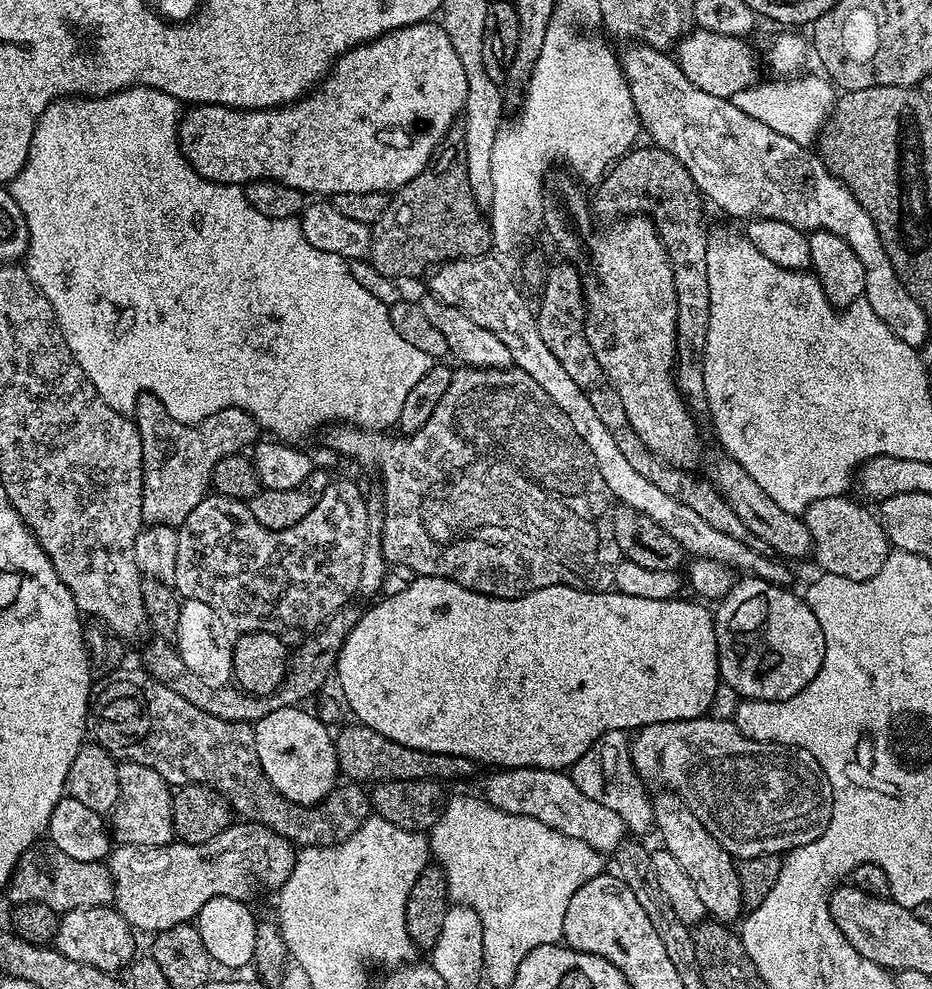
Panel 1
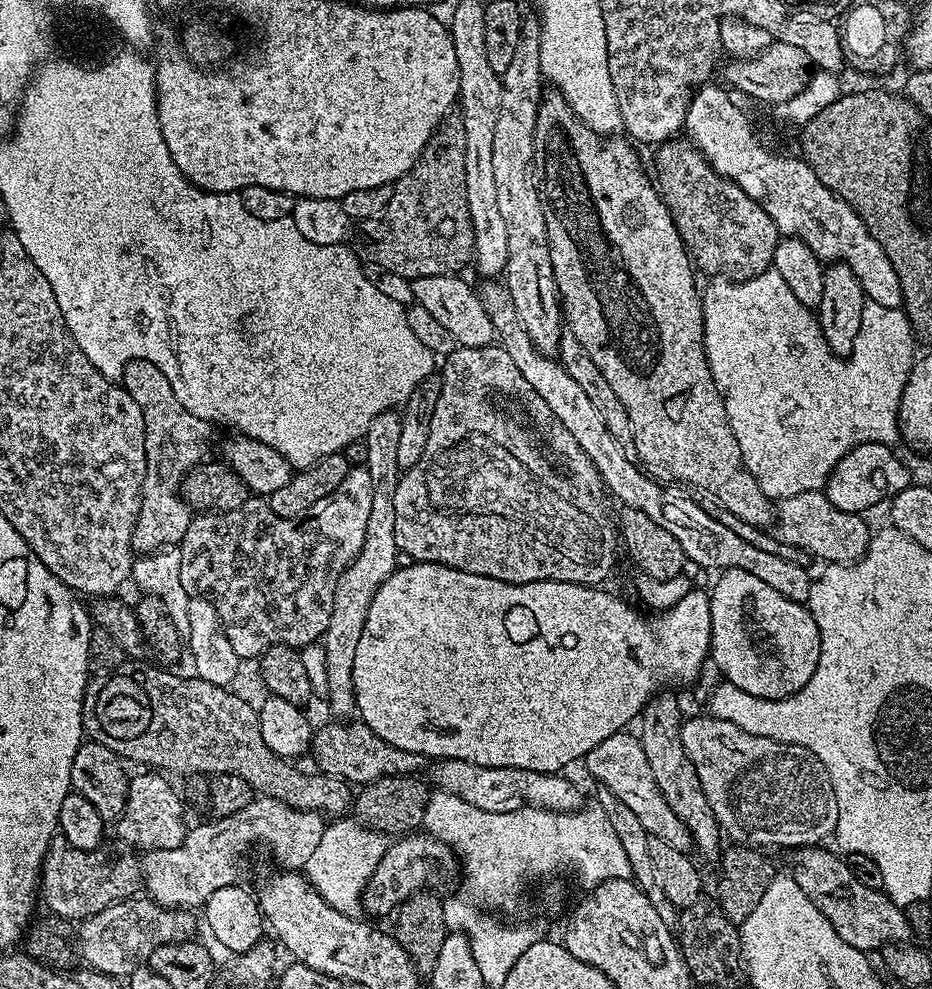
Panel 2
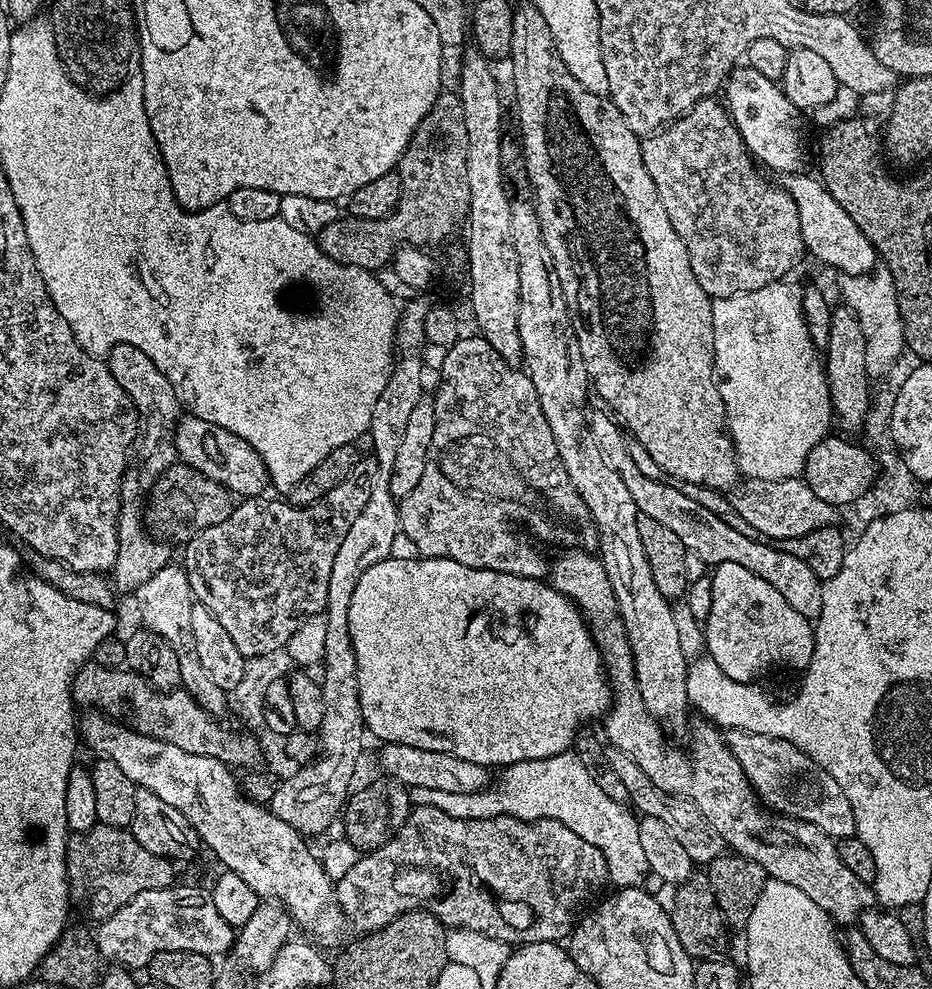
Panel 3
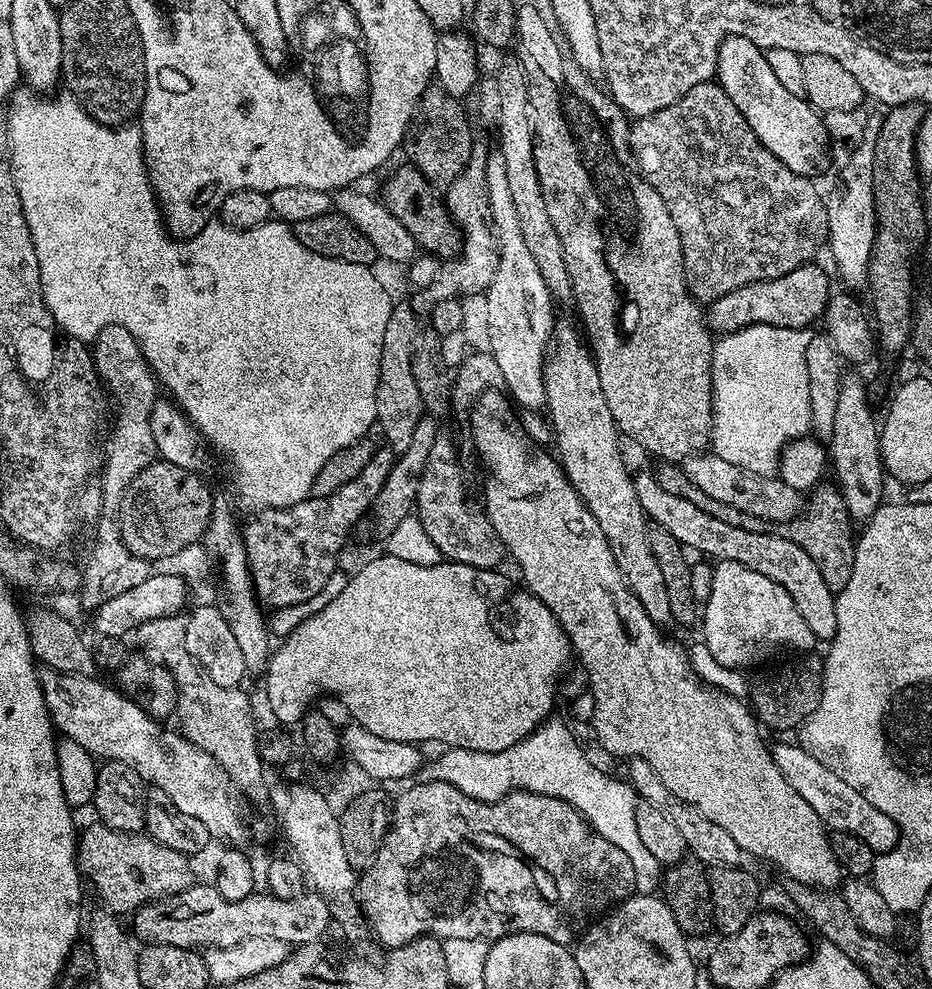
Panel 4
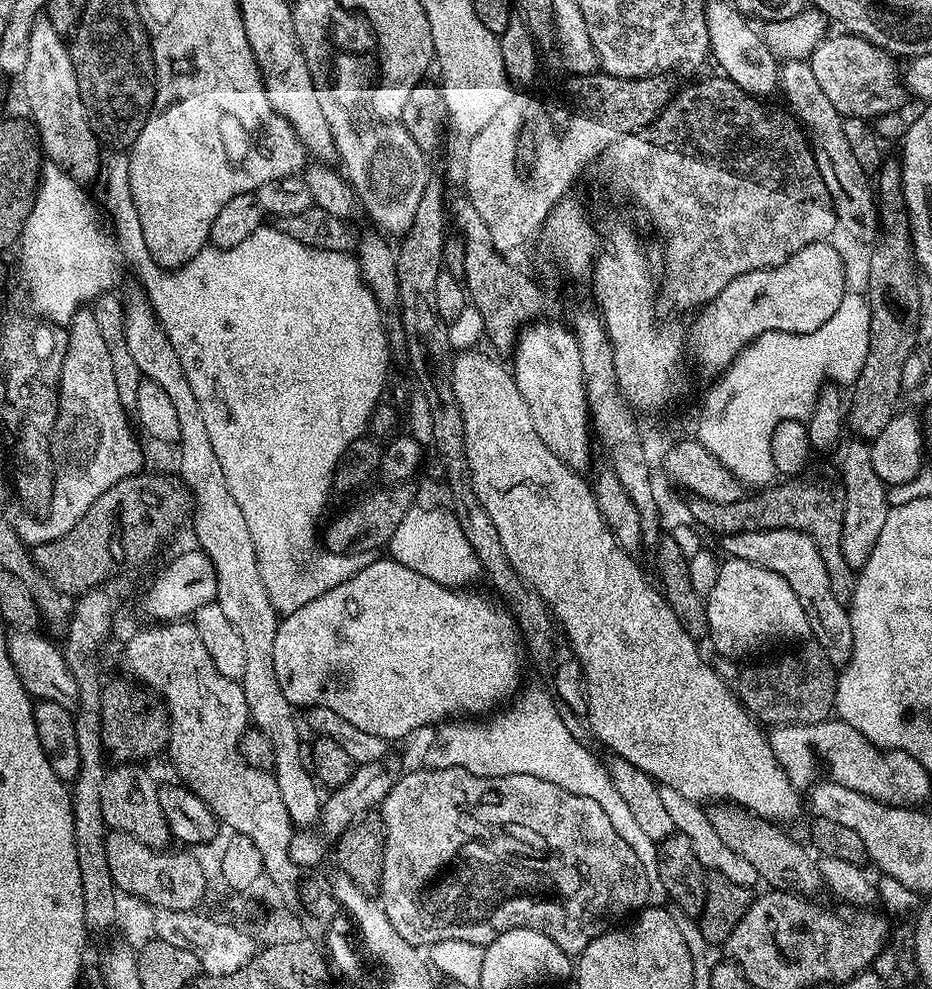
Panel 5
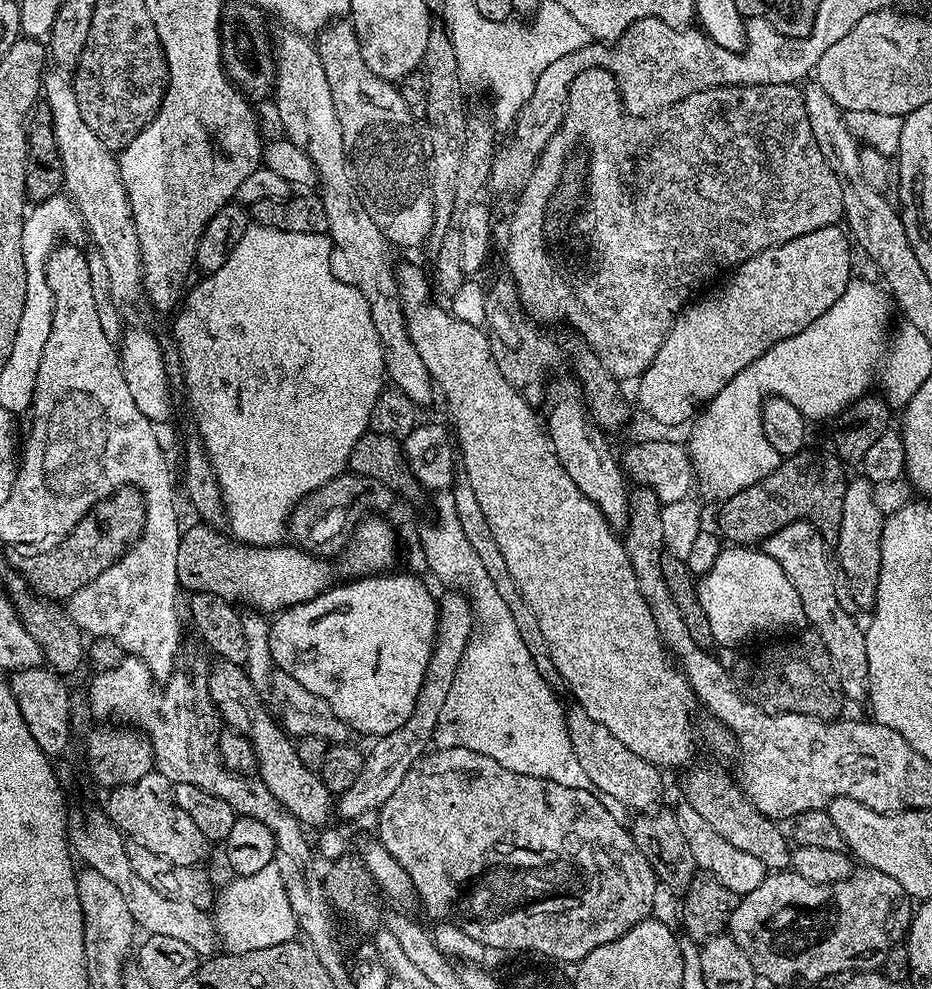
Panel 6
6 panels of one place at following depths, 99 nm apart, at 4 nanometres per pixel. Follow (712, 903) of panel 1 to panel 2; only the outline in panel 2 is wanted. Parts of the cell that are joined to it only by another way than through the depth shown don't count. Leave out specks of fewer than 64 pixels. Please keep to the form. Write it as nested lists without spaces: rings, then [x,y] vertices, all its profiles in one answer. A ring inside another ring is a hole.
[[[664,690],[653,695],[640,713],[640,745],[642,750],[646,750],[646,762],[650,762],[650,770],[654,770],[654,782],[658,782],[658,790],[662,790],[670,810],[674,810],[674,814],[678,814],[681,822],[688,827],[695,851],[700,851],[704,856],[715,857],[722,848],[720,824],[714,818],[714,810],[710,810],[710,802],[706,802],[706,794],[702,790],[698,774],[682,746],[680,704],[668,692],[671,691]]]

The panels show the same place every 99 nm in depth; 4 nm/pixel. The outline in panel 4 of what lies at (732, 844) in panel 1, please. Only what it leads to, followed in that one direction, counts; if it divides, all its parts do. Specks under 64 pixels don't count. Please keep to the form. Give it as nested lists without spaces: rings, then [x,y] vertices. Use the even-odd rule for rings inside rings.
[[[773,743],[770,751],[786,782],[790,782],[790,786],[794,786],[794,790],[798,790],[798,794],[802,794],[806,802],[810,802],[814,814],[818,814],[820,821],[833,833],[854,834],[862,838],[862,842],[866,842],[866,846],[870,846],[877,854],[891,852],[900,843],[900,827],[889,816],[882,814],[882,810],[870,806],[870,802],[866,802],[866,798],[862,798],[862,794],[854,790],[854,786],[842,782],[842,778],[838,778],[835,770],[829,768],[827,764],[818,762],[818,758],[811,756],[805,748],[800,747],[799,743],[776,745]]]

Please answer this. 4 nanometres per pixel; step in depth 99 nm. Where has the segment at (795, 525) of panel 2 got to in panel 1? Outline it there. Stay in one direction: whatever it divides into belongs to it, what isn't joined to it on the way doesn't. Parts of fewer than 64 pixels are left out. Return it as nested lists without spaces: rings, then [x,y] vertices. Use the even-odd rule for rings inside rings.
[[[847,495],[818,498],[806,509],[806,523],[812,539],[811,555],[829,576],[846,578],[850,584],[866,584],[882,570],[890,545],[879,519],[860,504],[848,500]]]

